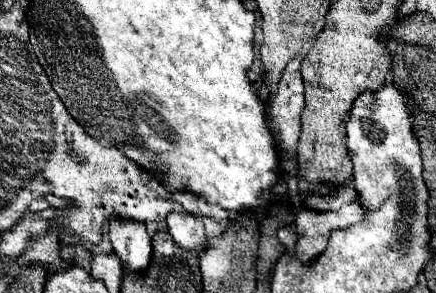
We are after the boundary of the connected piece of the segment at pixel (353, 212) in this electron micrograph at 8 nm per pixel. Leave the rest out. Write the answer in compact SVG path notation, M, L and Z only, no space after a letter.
M357 201L341 207L339 211L325 211L325 213L299 209L295 219L297 259L301 263L311 263L317 255L321 255L321 251L325 251L331 229L345 229L359 221L363 221L363 207Z

